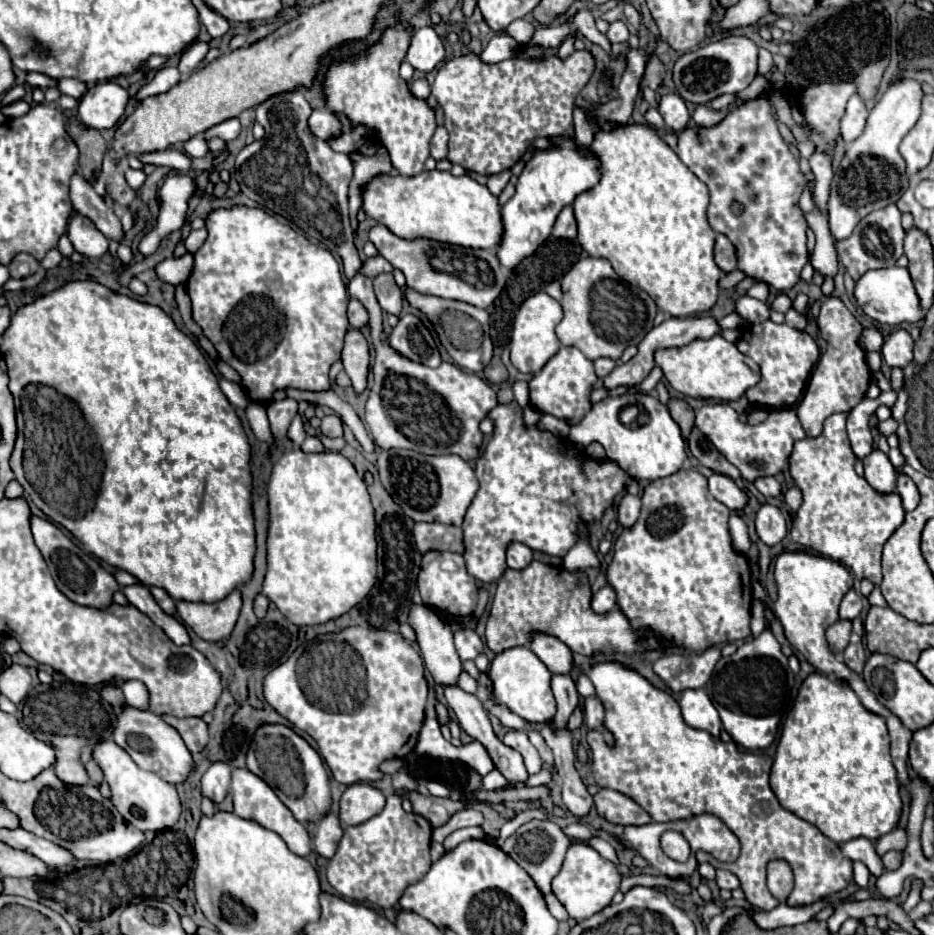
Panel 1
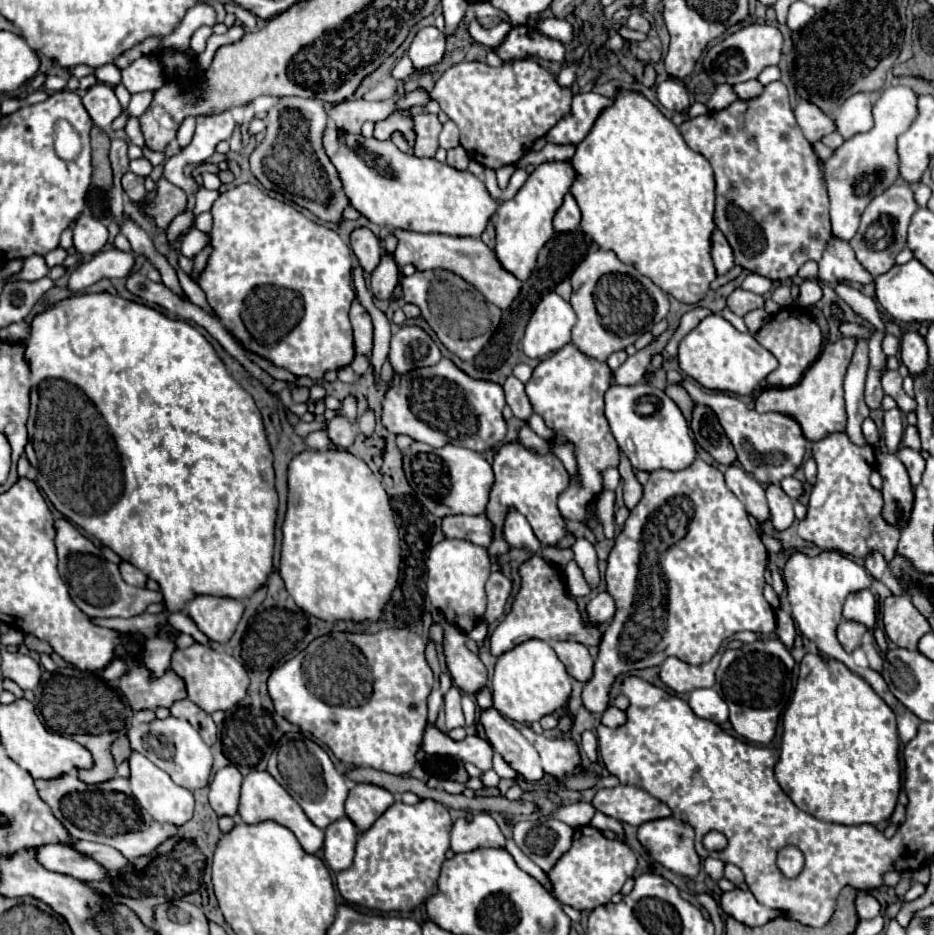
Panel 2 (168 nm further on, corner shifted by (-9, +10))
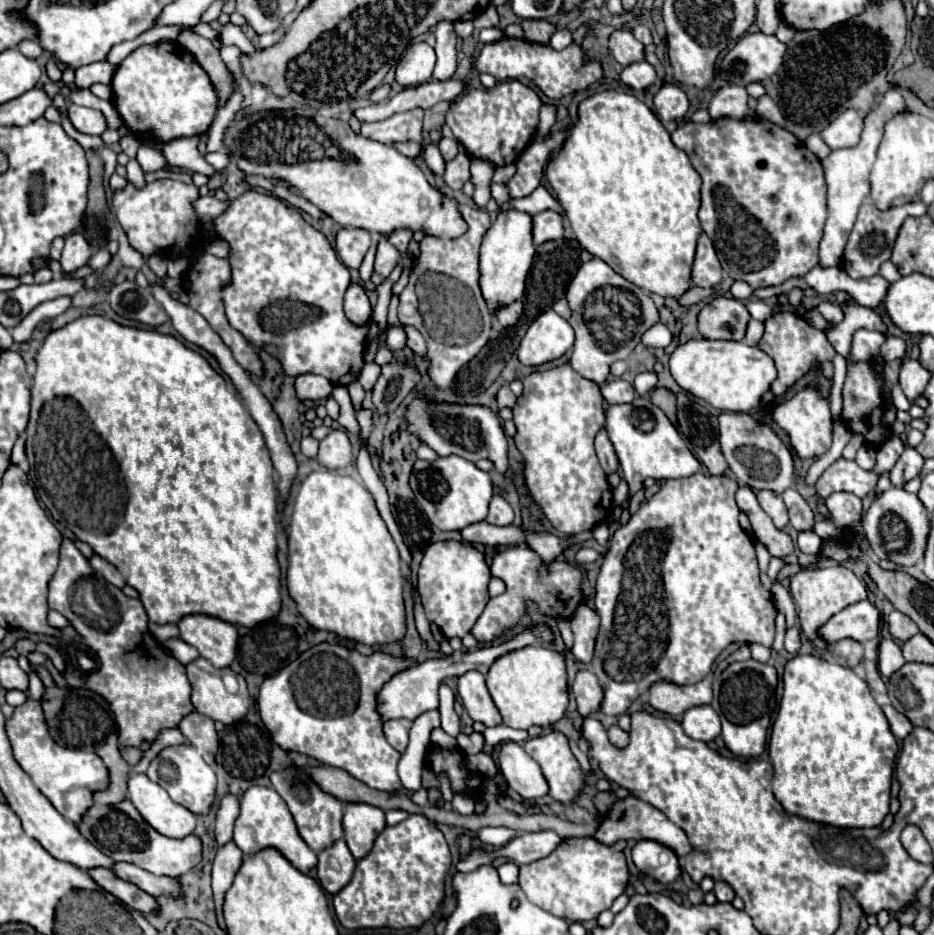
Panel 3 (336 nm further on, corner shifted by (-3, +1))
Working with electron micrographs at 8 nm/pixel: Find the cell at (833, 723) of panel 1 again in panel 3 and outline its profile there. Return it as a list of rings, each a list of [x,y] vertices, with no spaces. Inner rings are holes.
[[[795,655],[783,673],[783,699],[773,723],[769,757],[775,769],[771,787],[775,799],[801,819],[845,829],[879,827],[889,813],[891,779],[897,757],[897,739],[889,723],[869,693],[869,687],[849,667],[829,663],[815,655]]]

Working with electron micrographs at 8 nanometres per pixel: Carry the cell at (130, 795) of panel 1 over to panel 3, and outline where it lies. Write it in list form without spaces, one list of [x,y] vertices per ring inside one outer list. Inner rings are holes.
[[[139,773],[129,777],[129,801],[143,815],[143,819],[165,837],[181,839],[193,833],[195,815],[183,805],[175,803],[167,791]]]

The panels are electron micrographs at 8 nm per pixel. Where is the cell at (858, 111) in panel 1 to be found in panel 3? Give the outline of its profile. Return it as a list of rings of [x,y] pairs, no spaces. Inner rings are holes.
[[[847,109],[821,131],[821,137],[831,149],[855,147],[859,143],[861,129],[863,129],[863,113],[859,113],[857,109]]]

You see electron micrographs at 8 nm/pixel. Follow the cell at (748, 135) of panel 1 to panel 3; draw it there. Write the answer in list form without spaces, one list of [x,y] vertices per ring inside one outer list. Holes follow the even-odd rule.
[[[755,117],[755,119],[717,119],[717,121],[709,121],[709,123],[681,123],[673,133],[673,143],[685,151],[693,163],[693,167],[697,169],[697,173],[703,179],[703,187],[701,187],[701,209],[699,209],[699,221],[701,221],[701,229],[703,233],[707,233],[707,237],[713,241],[713,247],[717,251],[717,257],[723,265],[723,271],[735,279],[735,281],[747,281],[749,285],[753,285],[755,289],[759,287],[769,287],[769,285],[781,285],[785,279],[795,277],[795,275],[805,275],[809,273],[815,265],[819,265],[819,243],[821,243],[821,235],[823,235],[823,227],[825,227],[825,219],[827,219],[827,209],[825,209],[825,181],[823,181],[823,169],[819,159],[789,131],[785,131],[783,127]]]

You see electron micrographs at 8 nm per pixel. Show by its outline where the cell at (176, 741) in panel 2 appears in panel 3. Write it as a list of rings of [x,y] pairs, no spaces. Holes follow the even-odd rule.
[[[183,741],[179,745],[173,745],[173,747],[165,747],[151,763],[149,763],[149,769],[147,769],[147,777],[155,783],[159,783],[167,793],[169,797],[187,807],[191,813],[199,815],[199,813],[207,813],[213,799],[215,799],[215,785],[217,785],[217,779],[215,779],[215,771],[205,763],[205,759],[197,753],[197,749]]]

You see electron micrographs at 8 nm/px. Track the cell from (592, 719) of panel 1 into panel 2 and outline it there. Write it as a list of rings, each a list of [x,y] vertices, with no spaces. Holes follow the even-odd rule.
[[[609,706],[609,708],[605,710],[601,722],[603,722],[605,726],[609,726],[609,728],[619,728],[619,726],[623,726],[623,724],[627,722],[627,716],[625,716],[625,712],[621,712],[619,708]]]

